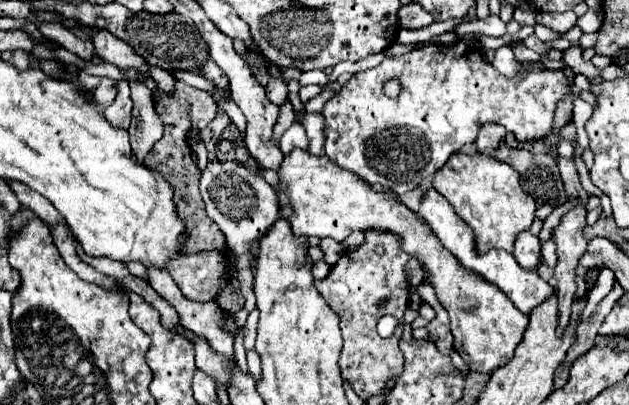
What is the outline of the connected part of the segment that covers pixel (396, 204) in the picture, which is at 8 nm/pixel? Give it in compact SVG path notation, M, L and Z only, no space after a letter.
M294 149L284 157L280 165L280 211L284 219L294 227L294 235L316 235L320 239L330 237L342 243L352 231L382 231L400 237L400 247L410 257L416 257L420 267L428 273L426 281L434 287L434 293L442 307L450 315L450 329L454 335L454 349L466 361L472 371L492 373L506 365L514 355L516 345L528 325L528 315L514 309L514 303L494 285L478 277L478 273L464 269L454 261L454 255L440 245L430 225L410 211L398 195L386 195L374 191L366 181L354 177L348 169L334 165L326 155L314 157L308 151Z

